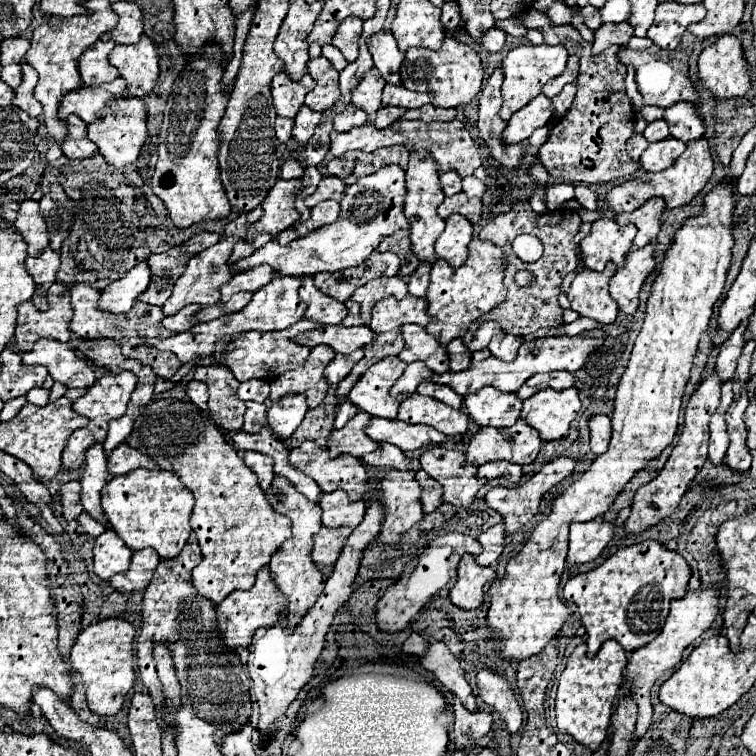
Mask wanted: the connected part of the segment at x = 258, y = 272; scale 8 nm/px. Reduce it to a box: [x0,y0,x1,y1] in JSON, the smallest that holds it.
[221,265,277,301]

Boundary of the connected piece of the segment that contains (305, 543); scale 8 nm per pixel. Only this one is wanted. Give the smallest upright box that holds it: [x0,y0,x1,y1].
[267,477,323,627]

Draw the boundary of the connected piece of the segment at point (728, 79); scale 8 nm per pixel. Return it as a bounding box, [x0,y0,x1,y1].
[697,35,751,99]

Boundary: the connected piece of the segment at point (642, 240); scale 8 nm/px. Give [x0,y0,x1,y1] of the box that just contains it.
[615,197,665,247]

